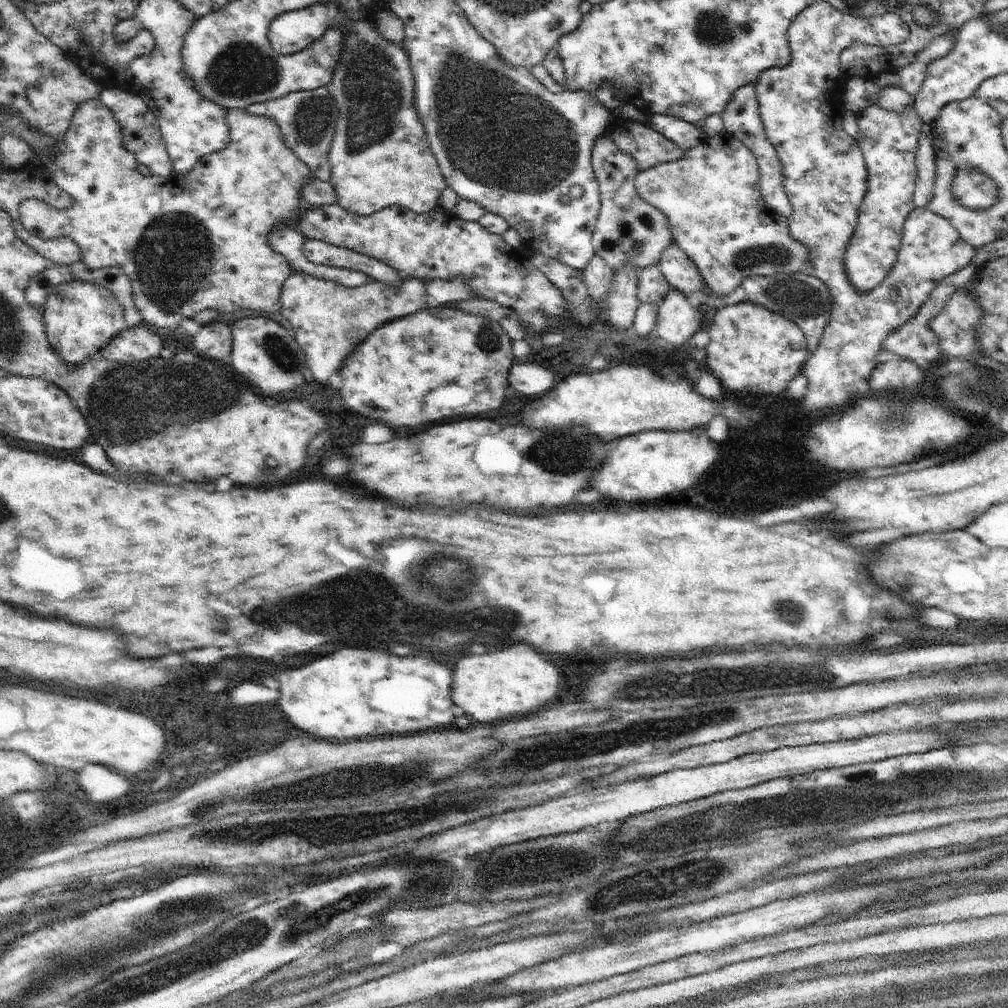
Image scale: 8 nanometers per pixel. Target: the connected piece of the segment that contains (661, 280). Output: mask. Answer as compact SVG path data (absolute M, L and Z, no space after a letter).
M659 265L646 266L639 270L637 297L641 303L659 305L672 289Z

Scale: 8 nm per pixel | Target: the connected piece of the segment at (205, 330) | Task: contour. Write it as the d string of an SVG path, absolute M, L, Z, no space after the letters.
M218 319L202 325L194 336L194 350L200 357L229 364L232 352L232 329Z

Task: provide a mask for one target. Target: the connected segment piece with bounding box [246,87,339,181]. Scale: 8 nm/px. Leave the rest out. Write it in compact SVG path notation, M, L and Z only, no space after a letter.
M320 87L313 91L296 91L278 100L250 104L246 110L254 116L275 120L286 146L310 168L314 176L323 181L330 180L332 172L329 152L339 117L339 108L334 96L328 92L326 87Z

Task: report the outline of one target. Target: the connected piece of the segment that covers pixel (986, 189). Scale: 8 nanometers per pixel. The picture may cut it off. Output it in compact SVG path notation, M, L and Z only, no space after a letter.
M964 168L952 182L952 196L964 207L986 209L998 199L998 186L984 172Z

